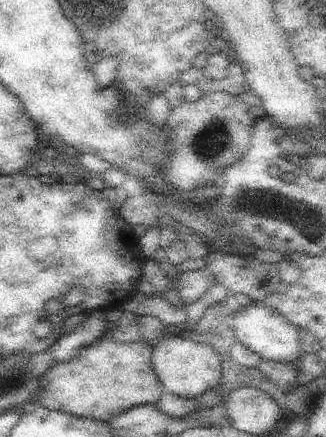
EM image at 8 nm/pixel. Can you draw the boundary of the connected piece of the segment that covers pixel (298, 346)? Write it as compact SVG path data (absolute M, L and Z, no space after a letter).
M252 304L242 312L236 312L230 321L233 324L235 341L244 344L252 352L256 352L262 360L272 362L298 362L304 354L301 330L284 318L278 310L272 310L264 304Z

